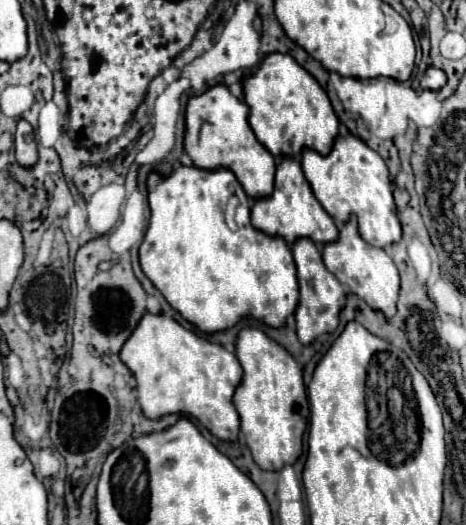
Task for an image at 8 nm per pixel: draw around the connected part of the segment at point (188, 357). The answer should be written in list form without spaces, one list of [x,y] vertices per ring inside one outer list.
[[[147,311],[121,347],[121,361],[137,379],[137,399],[149,419],[159,419],[167,413],[187,413],[199,419],[215,437],[237,439],[239,417],[231,397],[241,383],[243,369],[235,353],[195,335],[173,317]]]

